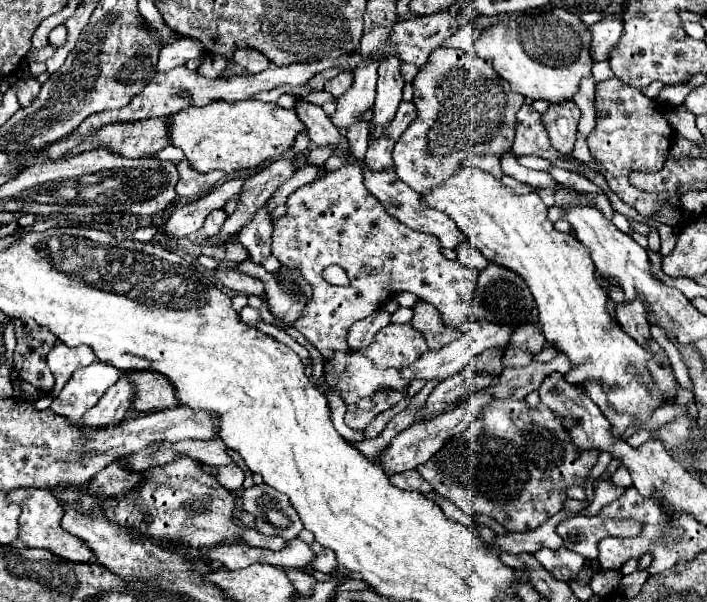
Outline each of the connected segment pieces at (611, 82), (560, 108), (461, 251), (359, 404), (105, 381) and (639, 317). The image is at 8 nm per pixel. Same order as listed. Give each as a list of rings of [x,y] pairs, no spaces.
[[[607,79],[597,85],[595,93],[595,109],[597,109],[597,125],[589,135],[589,151],[597,161],[597,167],[589,167],[593,171],[601,171],[611,187],[627,205],[635,207],[639,215],[651,217],[659,205],[669,203],[679,207],[679,193],[645,194],[627,181],[629,171],[659,171],[665,161],[673,141],[675,131],[665,119],[665,107],[647,95],[643,89],[629,87],[625,83],[615,83],[615,79]]]
[[[571,103],[549,105],[549,109],[541,115],[541,123],[549,135],[549,141],[559,153],[571,153],[575,145],[575,129],[579,123],[581,111]]]
[[[465,237],[457,247],[457,257],[463,265],[467,265],[469,269],[475,269],[475,271],[483,271],[487,265],[487,259],[481,255],[481,251],[477,251],[477,247],[473,247],[473,243],[469,243],[469,239],[465,239]]]
[[[379,391],[369,399],[355,399],[351,395],[343,395],[347,403],[345,423],[353,429],[365,429],[381,411],[397,405],[405,397],[405,391]]]
[[[93,361],[91,365],[77,369],[73,373],[69,383],[53,399],[51,411],[67,417],[71,423],[79,423],[81,417],[101,399],[101,395],[117,379],[119,379],[117,367],[113,367],[111,363]]]
[[[635,299],[633,303],[619,303],[615,305],[615,313],[617,313],[617,321],[621,325],[621,329],[631,335],[637,343],[645,343],[645,339],[651,335],[649,333],[649,307],[645,305],[645,301]]]

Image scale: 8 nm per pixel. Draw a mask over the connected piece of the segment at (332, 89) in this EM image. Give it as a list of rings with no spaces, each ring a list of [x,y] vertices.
[[[343,73],[343,75],[337,75],[335,79],[325,81],[323,89],[339,97],[339,95],[343,95],[343,93],[345,93],[345,91],[351,87],[351,83],[353,83],[353,75],[351,75],[351,73]]]

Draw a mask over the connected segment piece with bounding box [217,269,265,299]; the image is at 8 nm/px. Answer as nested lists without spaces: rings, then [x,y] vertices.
[[[227,269],[227,271],[217,271],[217,279],[233,289],[233,291],[239,291],[239,293],[249,293],[249,295],[257,295],[261,299],[265,299],[265,283],[261,279],[255,279],[251,275],[245,275],[245,273],[237,273],[233,269]]]

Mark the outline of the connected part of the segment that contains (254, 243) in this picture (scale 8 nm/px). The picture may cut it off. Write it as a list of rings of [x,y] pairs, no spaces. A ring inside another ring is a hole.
[[[259,209],[255,213],[255,217],[239,231],[239,241],[241,245],[247,249],[249,259],[255,265],[263,265],[263,261],[271,255],[271,221],[269,221],[269,213],[263,209]]]

